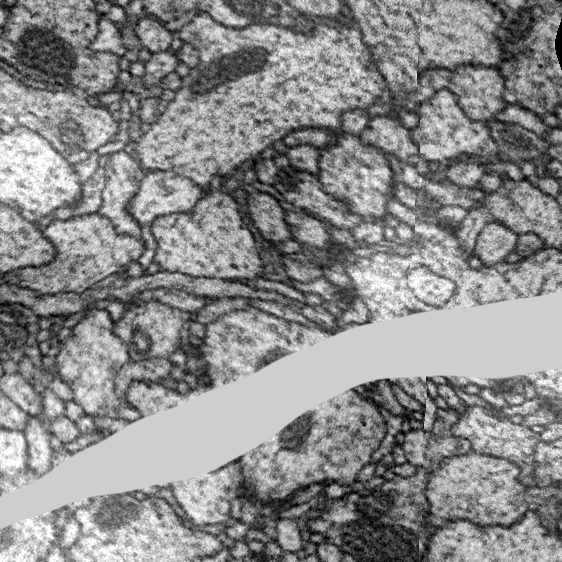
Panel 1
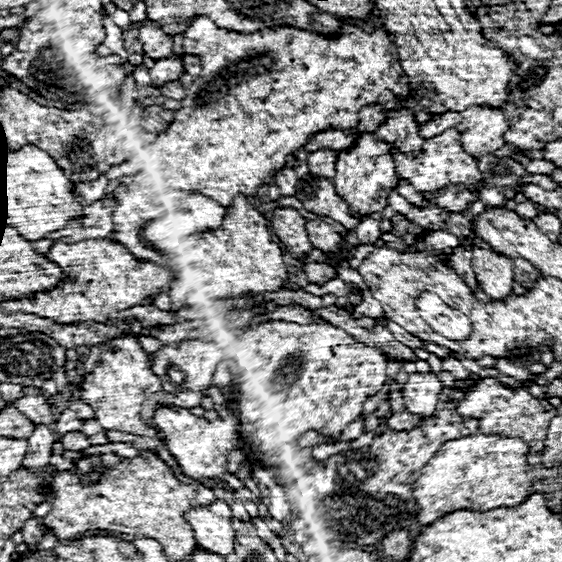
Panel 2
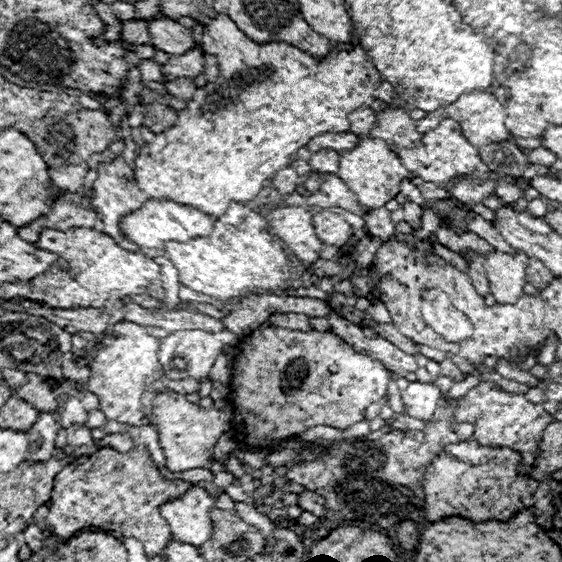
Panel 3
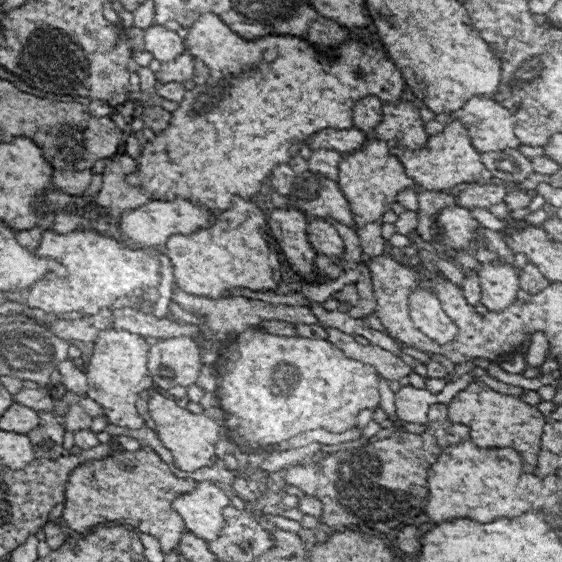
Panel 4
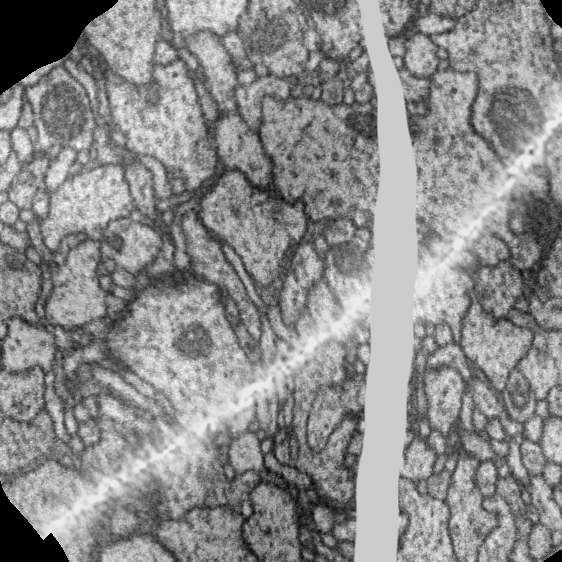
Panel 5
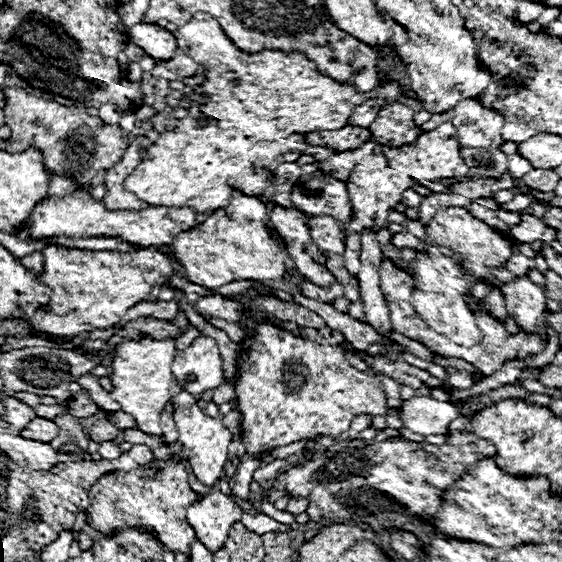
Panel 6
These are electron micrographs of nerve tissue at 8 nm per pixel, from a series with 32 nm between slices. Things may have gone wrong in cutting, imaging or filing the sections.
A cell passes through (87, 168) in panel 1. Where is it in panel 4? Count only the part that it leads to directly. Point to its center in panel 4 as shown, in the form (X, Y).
(76, 183)

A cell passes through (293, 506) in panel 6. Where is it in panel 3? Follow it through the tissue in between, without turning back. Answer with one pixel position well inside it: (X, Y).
(313, 503)

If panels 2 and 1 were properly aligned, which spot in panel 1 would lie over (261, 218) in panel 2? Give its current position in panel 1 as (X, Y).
(233, 201)

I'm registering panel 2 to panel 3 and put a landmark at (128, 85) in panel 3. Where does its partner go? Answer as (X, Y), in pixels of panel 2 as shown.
(126, 91)

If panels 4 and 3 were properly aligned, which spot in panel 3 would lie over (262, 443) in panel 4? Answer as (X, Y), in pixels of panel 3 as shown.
(265, 439)

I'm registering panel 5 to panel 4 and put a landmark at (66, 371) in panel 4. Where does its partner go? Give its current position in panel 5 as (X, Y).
(61, 158)

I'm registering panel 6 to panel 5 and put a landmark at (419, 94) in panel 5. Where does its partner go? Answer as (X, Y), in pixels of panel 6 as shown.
(183, 66)

